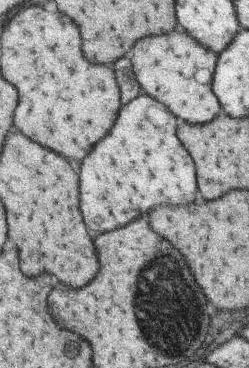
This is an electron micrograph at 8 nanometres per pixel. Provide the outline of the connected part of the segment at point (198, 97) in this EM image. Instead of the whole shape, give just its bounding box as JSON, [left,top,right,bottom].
[132,29,220,125]

